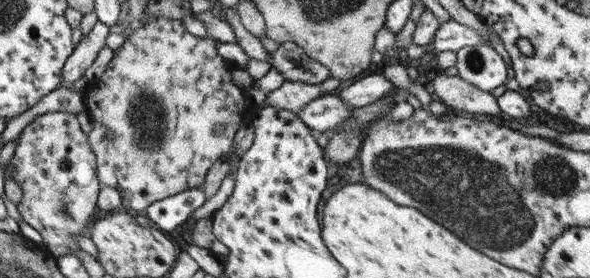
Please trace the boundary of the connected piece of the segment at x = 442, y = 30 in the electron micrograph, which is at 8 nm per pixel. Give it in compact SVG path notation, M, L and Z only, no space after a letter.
M454 19L448 22L439 23L438 30L434 33L431 40L431 46L436 49L436 54L440 52L457 52L465 46L479 45L486 43L473 28L464 26Z

